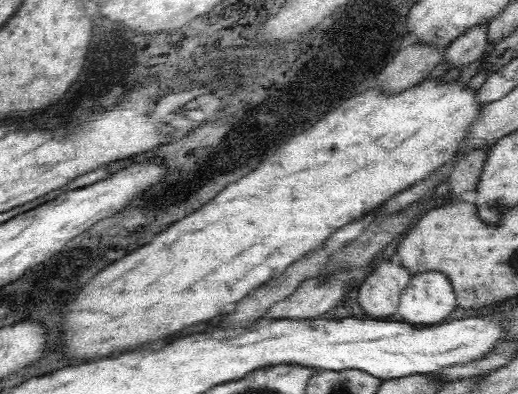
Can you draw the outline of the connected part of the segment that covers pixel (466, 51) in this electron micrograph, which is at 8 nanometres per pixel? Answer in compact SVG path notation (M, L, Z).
M488 19L486 23L478 23L477 26L459 35L448 46L443 61L450 63L451 67L467 66L472 61L476 61L484 53L490 22L491 19Z

